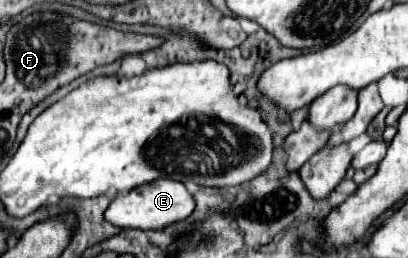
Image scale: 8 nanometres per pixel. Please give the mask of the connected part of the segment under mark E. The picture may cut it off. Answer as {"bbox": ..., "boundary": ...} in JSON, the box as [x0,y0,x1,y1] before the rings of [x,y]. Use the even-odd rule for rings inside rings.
{"bbox":[104,179,194,229],"boundary":[[[156,179],[148,185],[138,185],[132,191],[118,195],[108,205],[104,217],[120,229],[162,229],[178,219],[186,219],[194,211],[194,199],[186,187],[172,179]]]}

